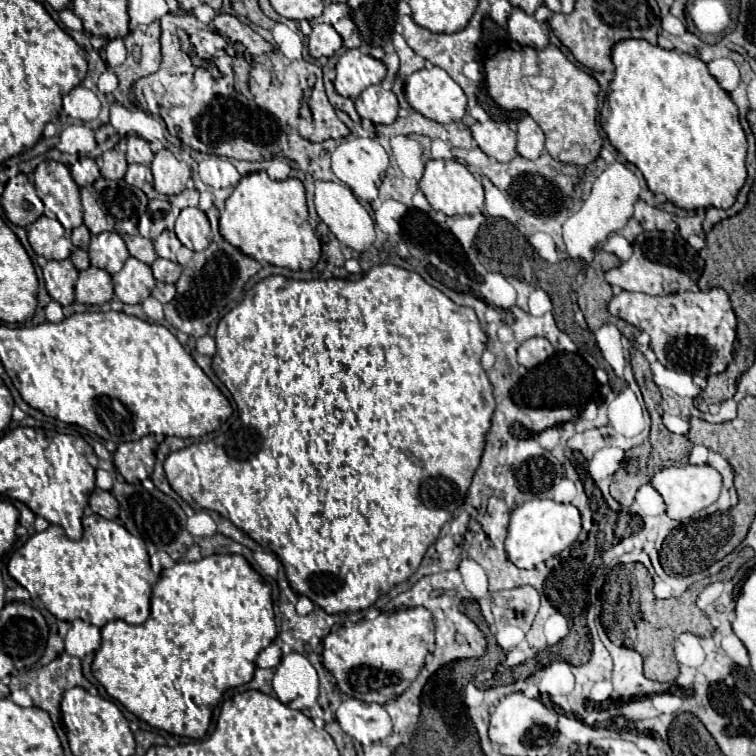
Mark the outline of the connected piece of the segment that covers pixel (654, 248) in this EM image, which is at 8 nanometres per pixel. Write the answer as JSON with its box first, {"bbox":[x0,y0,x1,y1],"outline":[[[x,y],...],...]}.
{"bbox":[604,231,704,295],"outline":[[[646,231],[636,237],[632,247],[634,247],[634,255],[628,261],[624,261],[620,267],[604,273],[604,279],[610,285],[616,285],[626,291],[642,291],[648,295],[662,295],[662,285],[666,281],[676,281],[678,291],[688,291],[696,285],[698,277],[702,275],[702,267],[704,267],[702,257],[676,233]]]}

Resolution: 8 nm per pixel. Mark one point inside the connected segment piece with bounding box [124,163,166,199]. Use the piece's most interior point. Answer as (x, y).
(139, 176)

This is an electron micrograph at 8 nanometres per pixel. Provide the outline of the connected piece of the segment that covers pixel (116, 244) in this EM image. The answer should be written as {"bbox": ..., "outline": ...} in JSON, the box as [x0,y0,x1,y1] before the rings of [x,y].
{"bbox":[88,231,130,275],"outline":[[[108,231],[92,235],[88,253],[90,253],[90,265],[104,269],[110,275],[118,273],[126,263],[126,259],[130,257],[122,237],[118,233],[108,233]]]}

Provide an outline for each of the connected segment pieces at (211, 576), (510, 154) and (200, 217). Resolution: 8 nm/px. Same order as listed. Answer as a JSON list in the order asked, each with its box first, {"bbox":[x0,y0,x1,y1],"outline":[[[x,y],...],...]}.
[{"bbox":[92,555,278,739],"outline":[[[210,555],[210,557],[204,557],[204,559],[194,561],[194,563],[180,561],[170,569],[162,569],[160,579],[152,589],[150,603],[152,603],[150,617],[142,625],[128,625],[128,623],[116,619],[116,621],[106,623],[100,629],[102,631],[102,647],[98,649],[98,653],[94,657],[92,673],[104,685],[104,689],[108,691],[108,695],[112,699],[120,701],[130,713],[134,713],[138,719],[146,721],[150,727],[156,727],[156,729],[162,729],[162,731],[168,731],[168,733],[174,733],[174,735],[190,737],[190,739],[202,739],[208,733],[208,727],[210,727],[210,721],[212,721],[212,710],[220,703],[224,691],[234,689],[238,685],[244,685],[252,679],[258,653],[262,649],[266,649],[278,635],[270,583],[242,555]]]},{"bbox":[470,119,516,163],"outline":[[[488,119],[484,123],[474,123],[470,131],[478,147],[488,157],[494,157],[496,161],[504,163],[516,157],[516,133],[506,123]]]},{"bbox":[176,207,210,251],"outline":[[[186,207],[176,219],[176,235],[190,251],[204,251],[210,245],[210,223],[198,207]]]}]

